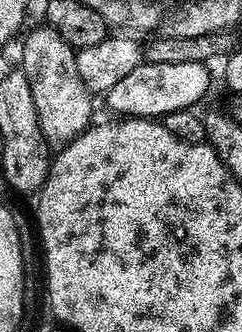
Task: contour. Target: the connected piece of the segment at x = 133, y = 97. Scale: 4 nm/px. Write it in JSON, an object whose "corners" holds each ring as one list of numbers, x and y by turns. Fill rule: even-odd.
{"corners":[[198,62,152,63,138,65,116,87,104,94,107,105,130,119,161,119,172,111,194,109,210,89,210,65]]}

